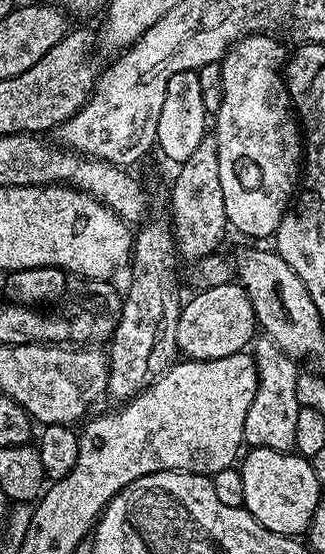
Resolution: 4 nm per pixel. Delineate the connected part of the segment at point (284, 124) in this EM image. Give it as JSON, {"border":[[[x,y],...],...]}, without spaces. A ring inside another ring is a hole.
{"border":[[[243,36],[242,39],[231,45],[226,51],[226,55],[222,57],[220,63],[222,68],[222,84],[223,84],[223,100],[220,102],[220,108],[216,113],[216,119],[212,124],[212,135],[215,138],[216,146],[219,152],[219,166],[221,189],[224,192],[224,210],[227,211],[227,225],[231,229],[238,231],[242,236],[251,236],[251,241],[262,242],[265,238],[273,237],[278,231],[282,214],[286,211],[291,203],[292,197],[296,192],[296,185],[300,180],[300,165],[304,160],[304,137],[300,131],[299,121],[296,119],[296,113],[290,103],[290,95],[286,89],[286,77],[284,75],[284,61],[287,59],[287,49],[284,47],[281,39],[273,36]]]}

